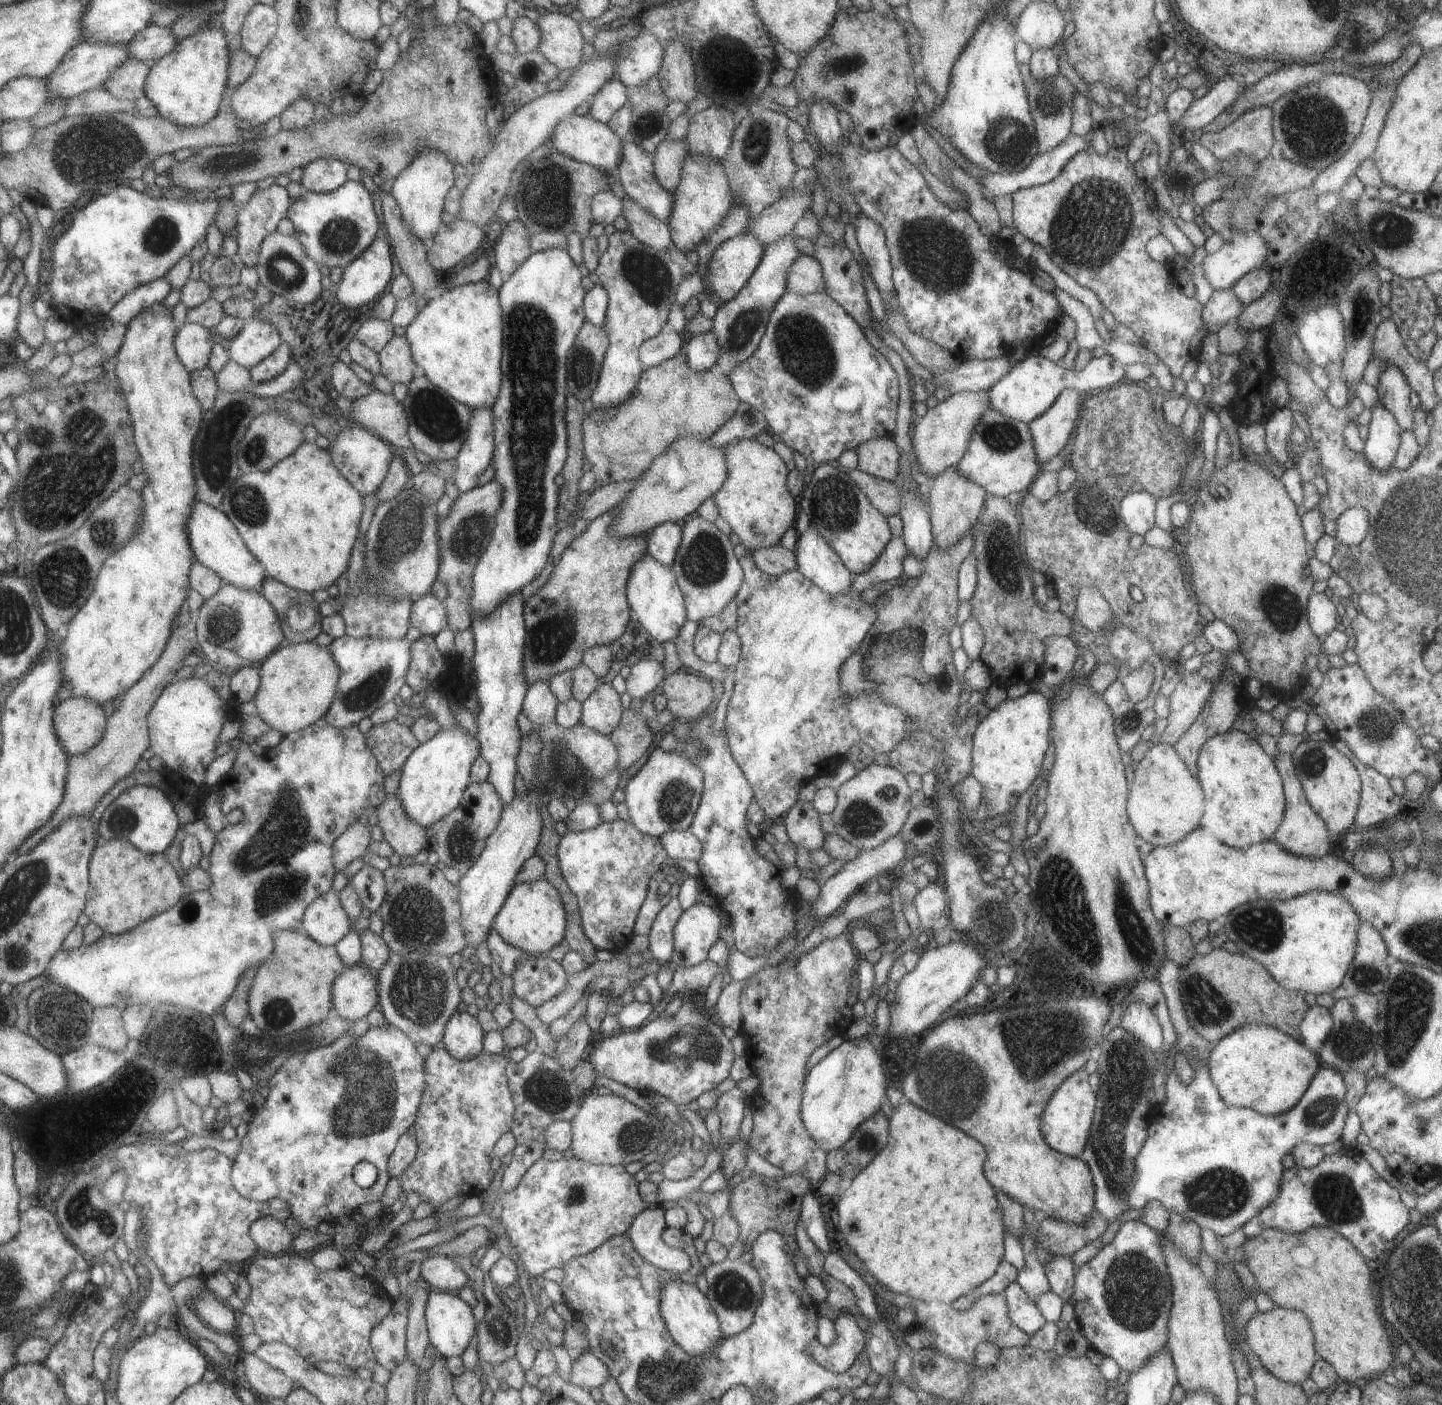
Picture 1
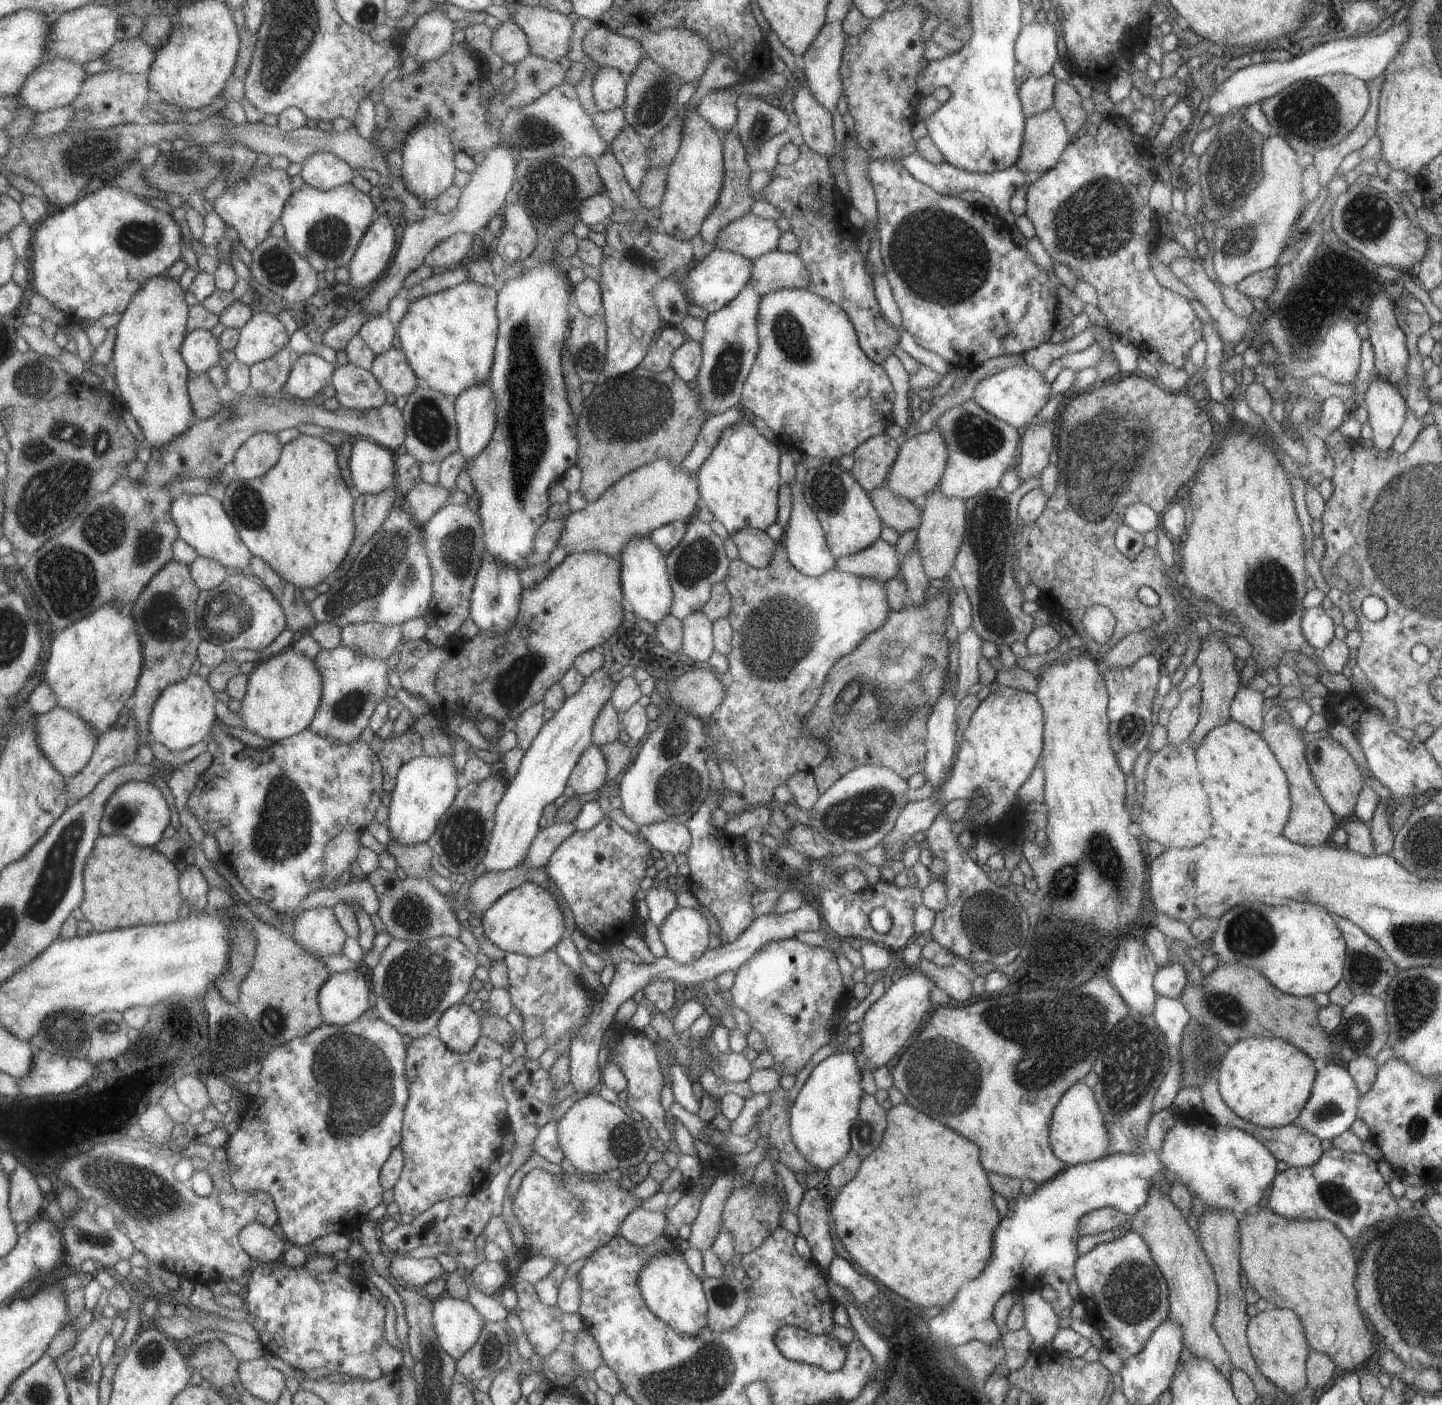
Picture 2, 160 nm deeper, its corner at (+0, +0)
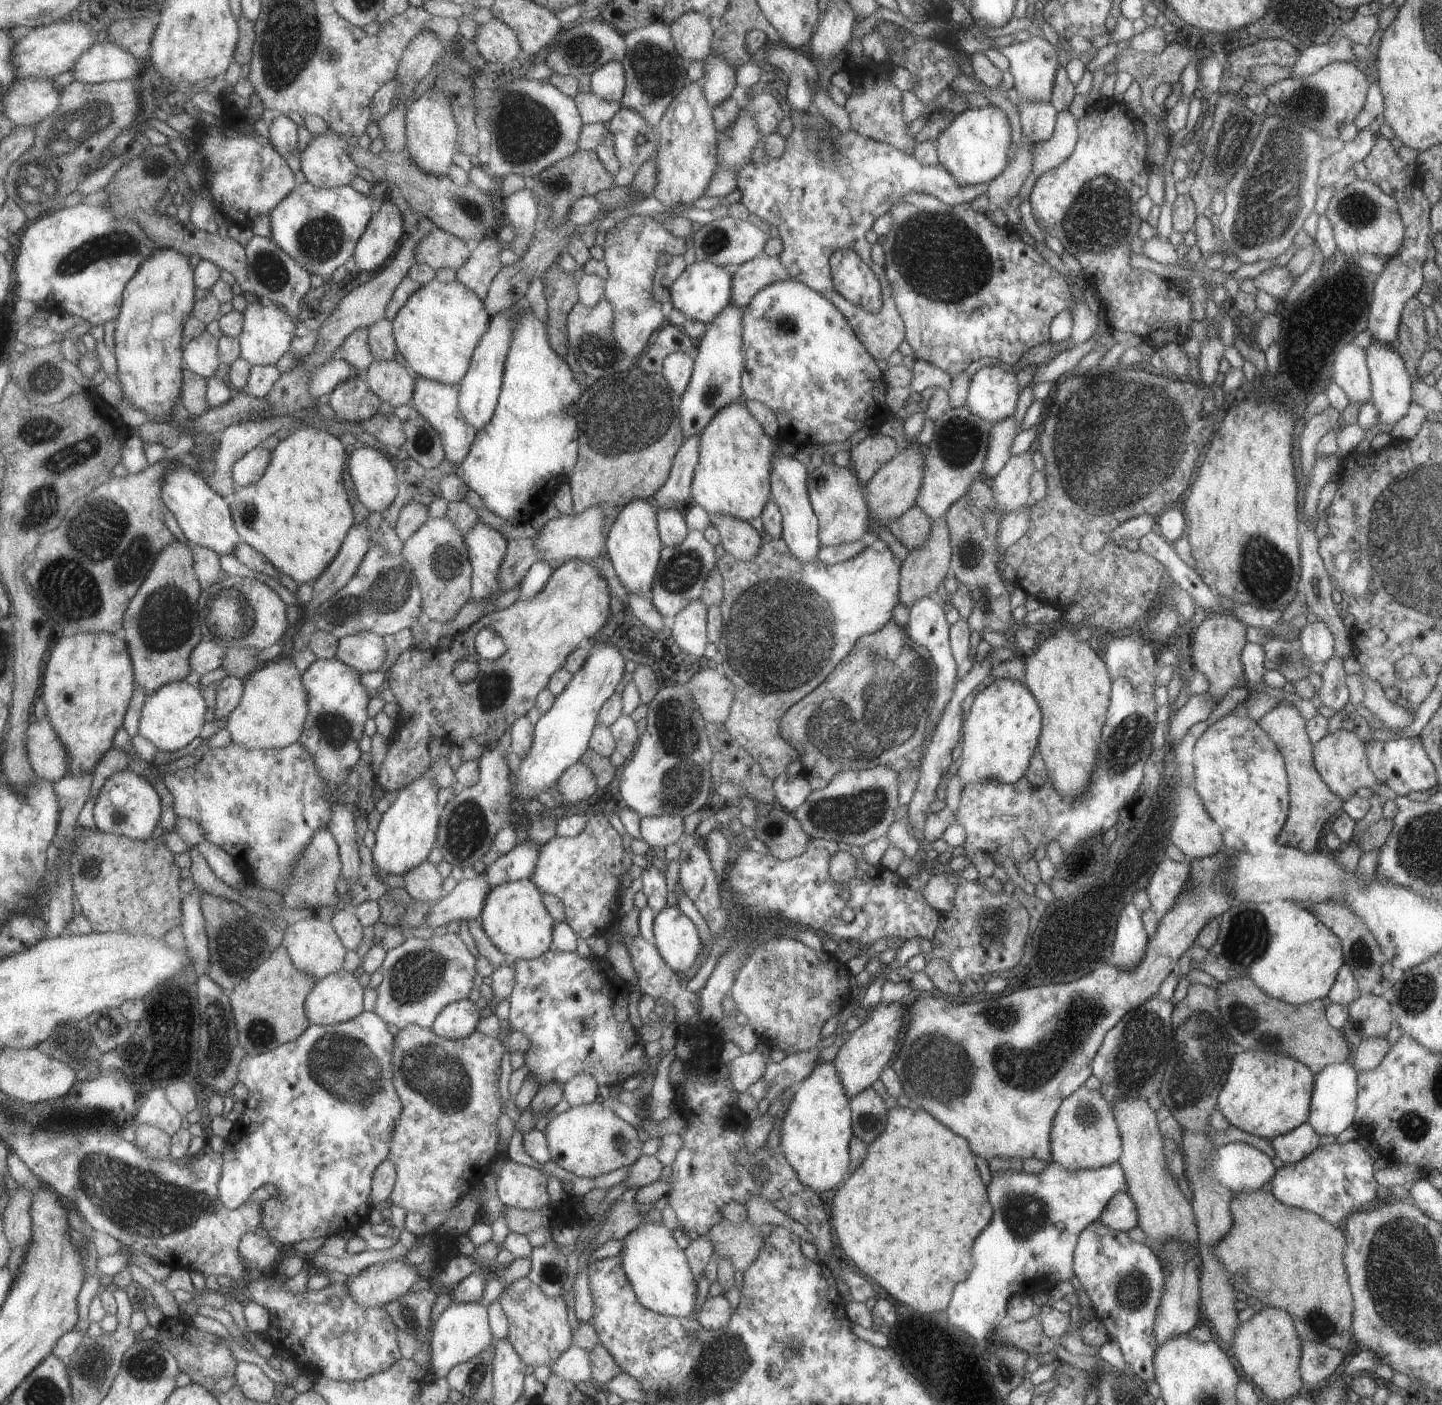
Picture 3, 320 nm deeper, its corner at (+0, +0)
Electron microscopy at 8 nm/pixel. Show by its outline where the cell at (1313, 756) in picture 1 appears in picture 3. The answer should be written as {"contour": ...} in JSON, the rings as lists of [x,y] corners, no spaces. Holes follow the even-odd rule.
{"contour":[[[1338,728],[1332,733],[1328,732],[1321,740],[1312,743],[1312,755],[1314,767],[1323,782],[1325,782],[1331,792],[1340,796],[1344,801],[1355,795],[1355,791],[1361,787],[1371,788],[1371,791],[1376,793],[1383,800],[1383,803],[1387,800],[1394,801],[1397,797],[1393,796],[1395,792],[1389,786],[1379,783],[1373,776],[1367,762],[1365,745],[1354,732],[1343,728]]]}

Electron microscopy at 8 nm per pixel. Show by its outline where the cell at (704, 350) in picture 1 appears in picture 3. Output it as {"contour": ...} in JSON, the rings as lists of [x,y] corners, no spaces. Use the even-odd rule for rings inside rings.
{"contour":[[[683,352],[669,353],[662,362],[661,376],[669,384],[669,388],[681,396],[685,392],[693,370],[693,356],[687,356]]]}

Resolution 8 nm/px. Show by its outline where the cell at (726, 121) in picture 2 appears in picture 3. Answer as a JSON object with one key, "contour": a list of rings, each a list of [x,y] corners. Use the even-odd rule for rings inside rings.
{"contour":[[[709,54],[702,62],[703,76],[699,81],[701,92],[707,100],[709,106],[717,106],[725,98],[731,96],[735,87],[735,72],[731,64],[719,56],[719,54]]]}

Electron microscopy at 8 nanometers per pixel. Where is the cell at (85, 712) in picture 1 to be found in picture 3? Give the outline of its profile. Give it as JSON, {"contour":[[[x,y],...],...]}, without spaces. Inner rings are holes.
{"contour":[[[48,718],[30,724],[27,748],[30,763],[39,778],[54,784],[69,774],[68,750]]]}

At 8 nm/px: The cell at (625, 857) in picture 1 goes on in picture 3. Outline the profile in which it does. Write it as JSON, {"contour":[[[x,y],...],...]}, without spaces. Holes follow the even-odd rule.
{"contour":[[[603,815],[589,817],[585,828],[577,836],[555,836],[539,848],[539,858],[531,880],[540,894],[559,898],[565,910],[564,922],[578,939],[600,937],[619,924],[619,894],[625,873],[621,866],[624,857],[619,834]]]}

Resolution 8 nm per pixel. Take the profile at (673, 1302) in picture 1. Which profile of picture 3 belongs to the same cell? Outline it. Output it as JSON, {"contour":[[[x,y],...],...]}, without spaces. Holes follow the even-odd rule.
{"contour":[[[655,1222],[641,1223],[622,1239],[620,1254],[621,1268],[643,1308],[659,1315],[691,1319],[697,1286],[693,1282],[687,1258],[670,1230]]]}

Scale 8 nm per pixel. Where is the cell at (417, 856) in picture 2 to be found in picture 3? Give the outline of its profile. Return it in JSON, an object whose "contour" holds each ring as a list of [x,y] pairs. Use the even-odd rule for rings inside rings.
{"contour":[[[425,860],[421,866],[413,868],[403,878],[406,883],[405,889],[414,900],[433,904],[447,896],[443,891],[444,878],[441,876],[437,864],[428,860]]]}

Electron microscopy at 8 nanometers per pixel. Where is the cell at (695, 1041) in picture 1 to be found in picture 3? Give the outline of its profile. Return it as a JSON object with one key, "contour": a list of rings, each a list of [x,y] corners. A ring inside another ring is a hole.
{"contour":[[[753,1050],[750,1054],[737,1056],[729,1063],[729,1080],[737,1093],[743,1093],[747,1086],[757,1082],[765,1072],[765,1058]]]}

